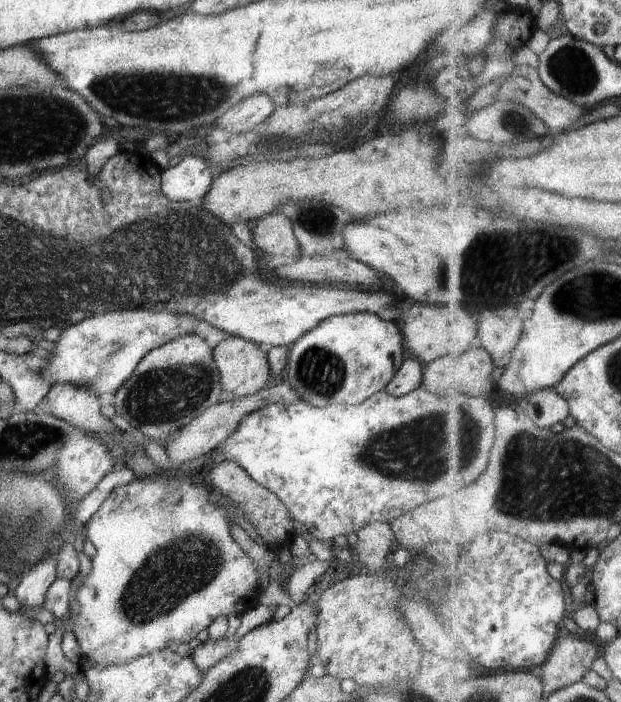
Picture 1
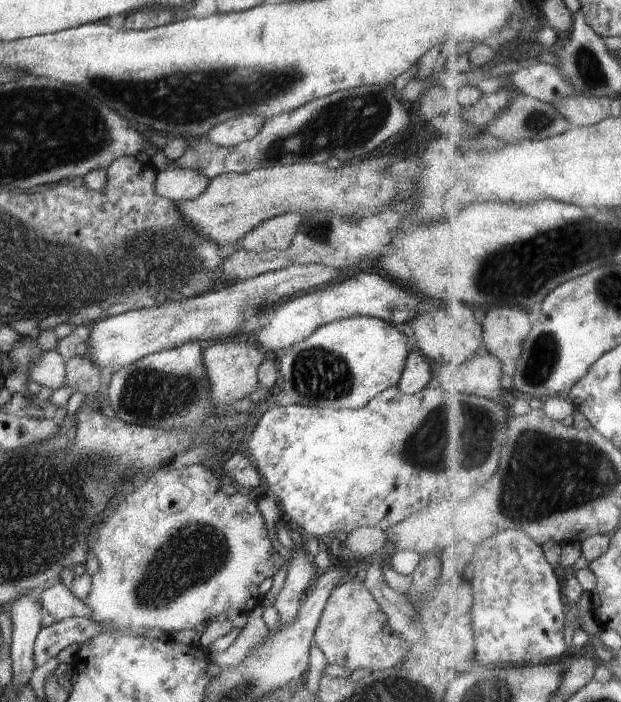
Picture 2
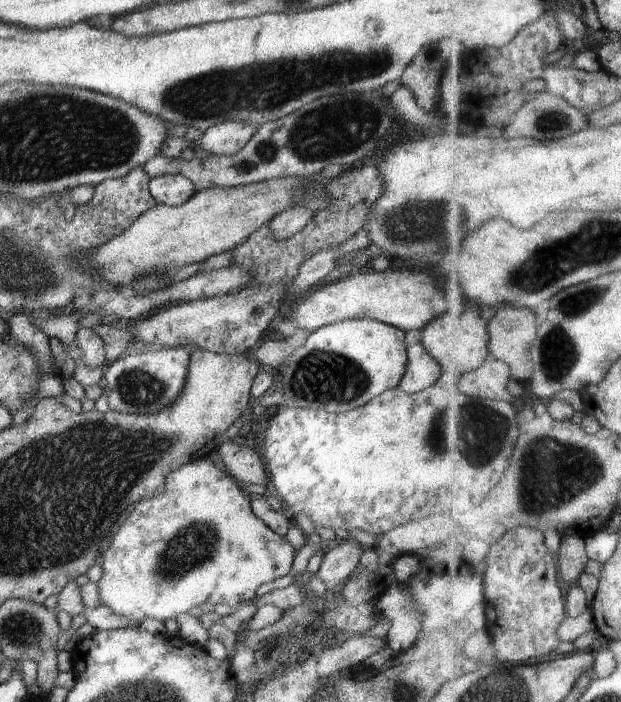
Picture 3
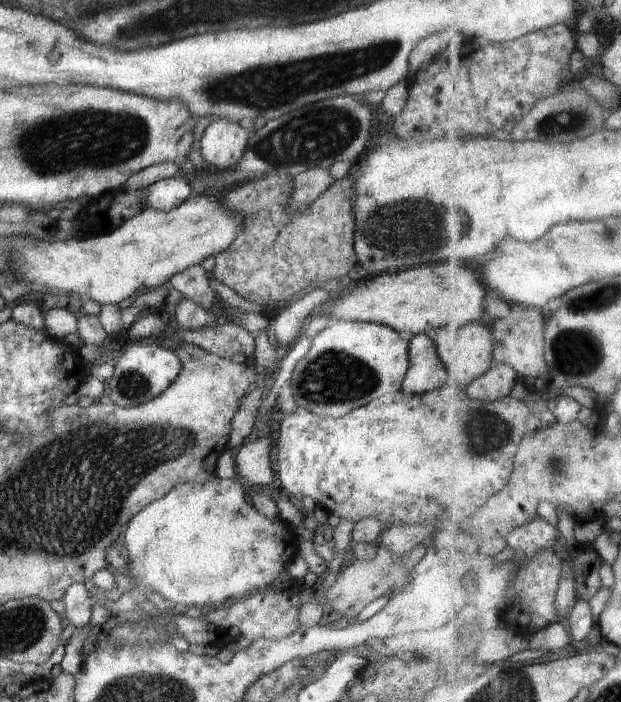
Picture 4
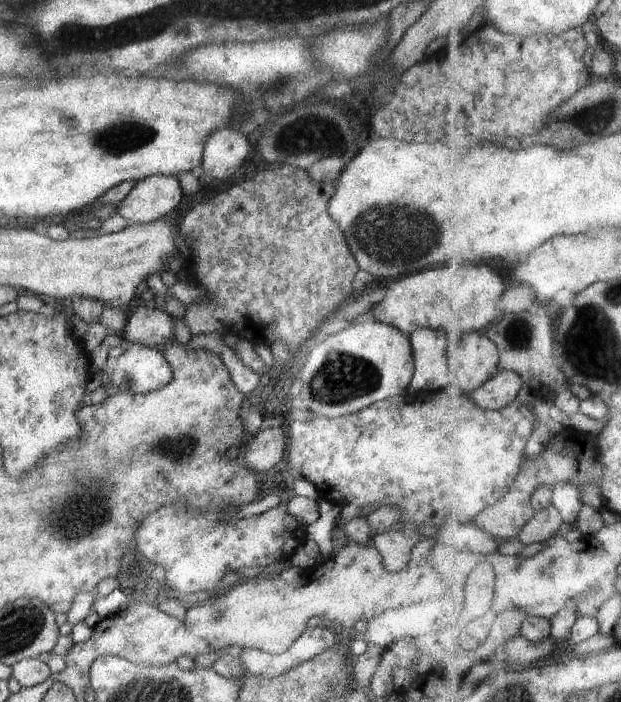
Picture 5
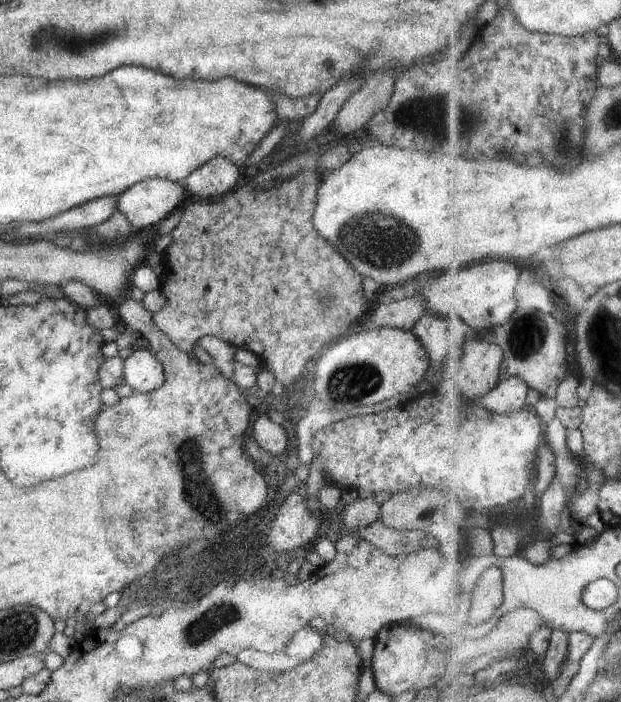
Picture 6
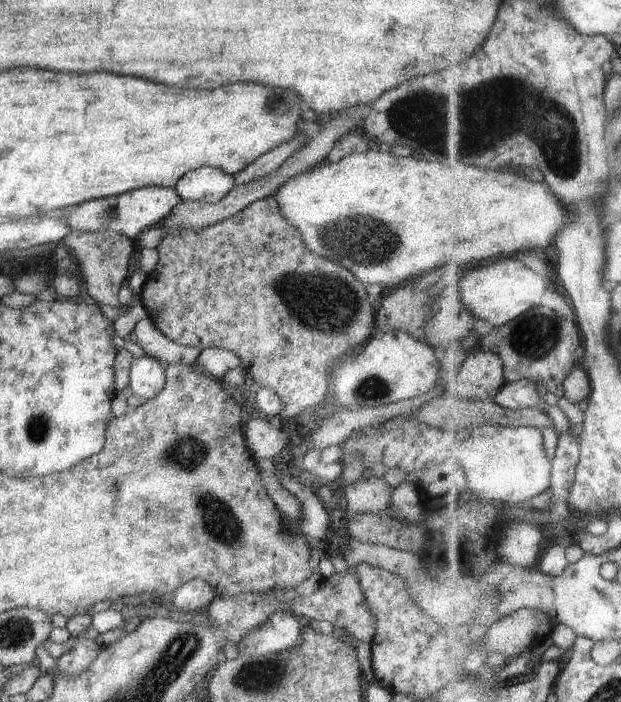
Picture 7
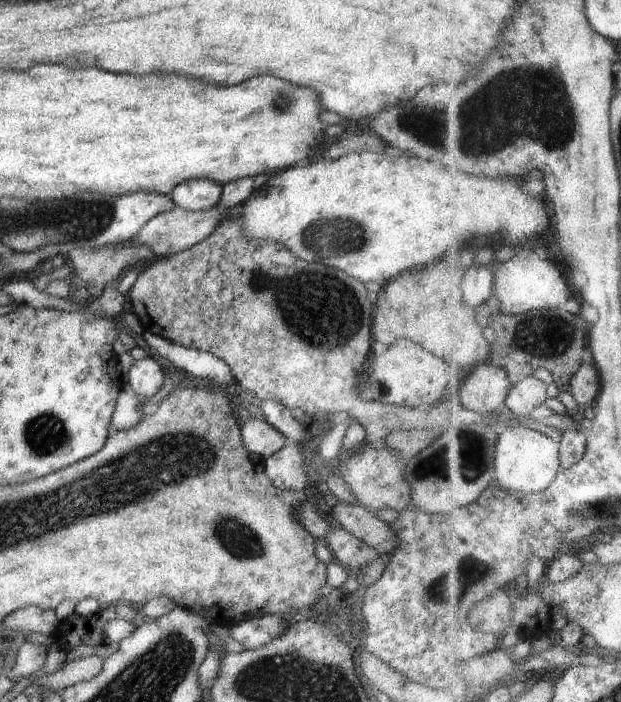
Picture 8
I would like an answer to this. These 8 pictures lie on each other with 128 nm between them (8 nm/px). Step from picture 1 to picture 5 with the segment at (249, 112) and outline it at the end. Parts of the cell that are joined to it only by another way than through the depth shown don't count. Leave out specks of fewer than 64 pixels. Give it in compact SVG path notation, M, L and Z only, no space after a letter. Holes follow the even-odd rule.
M230 127L214 132L204 146L201 168L205 179L202 179L201 184L232 178L251 156L252 147L254 146L248 142L247 132L243 130Z

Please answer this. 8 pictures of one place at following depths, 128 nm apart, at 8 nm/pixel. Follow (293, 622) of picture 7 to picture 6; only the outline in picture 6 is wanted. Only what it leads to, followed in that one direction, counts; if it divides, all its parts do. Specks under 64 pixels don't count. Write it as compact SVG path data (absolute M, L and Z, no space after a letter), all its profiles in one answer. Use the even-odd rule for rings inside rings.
M308 624L294 632L292 636L294 640L282 652L268 654L246 649L243 650L240 659L244 665L260 670L260 672L288 672L296 668L298 664L314 658L320 652L323 637L322 632Z

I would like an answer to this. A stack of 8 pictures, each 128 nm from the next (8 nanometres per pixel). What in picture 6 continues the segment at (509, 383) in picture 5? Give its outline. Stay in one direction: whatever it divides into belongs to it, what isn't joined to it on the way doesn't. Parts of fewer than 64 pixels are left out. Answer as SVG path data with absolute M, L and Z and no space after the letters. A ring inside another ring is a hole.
M518 375L502 378L496 390L484 396L480 403L493 413L513 415L526 406L530 387L527 380Z

